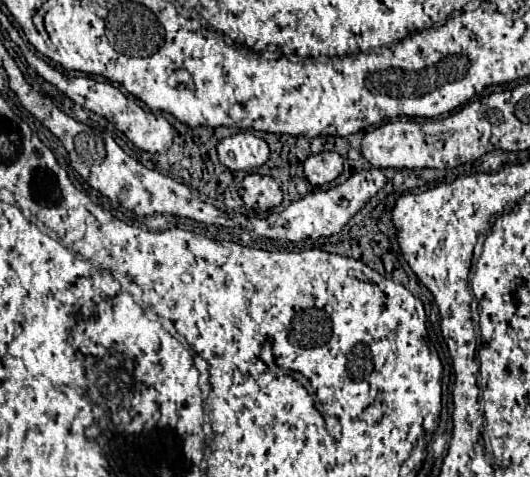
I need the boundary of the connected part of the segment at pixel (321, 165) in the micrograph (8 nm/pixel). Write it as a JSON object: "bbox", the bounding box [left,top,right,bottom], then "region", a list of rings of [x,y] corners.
{"bbox":[305,152,343,186],"region":[[[337,152],[313,154],[305,160],[305,178],[313,186],[333,182],[343,172],[343,158]]]}

